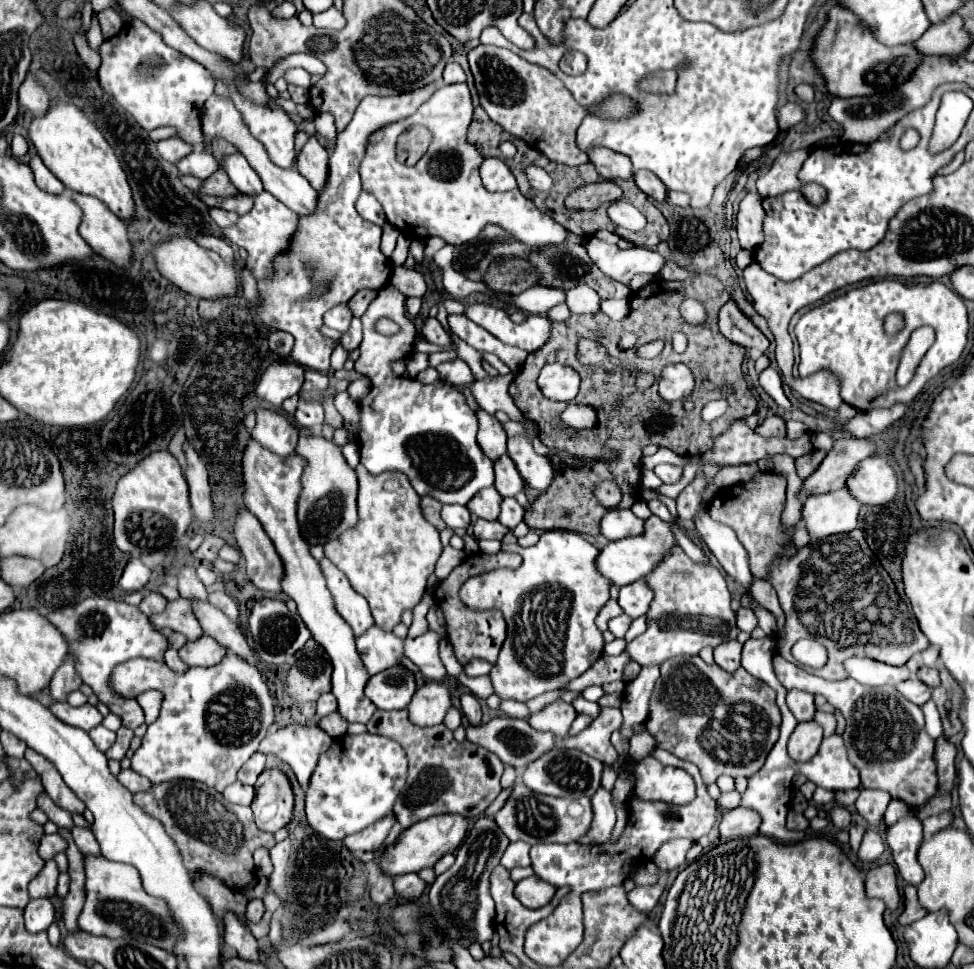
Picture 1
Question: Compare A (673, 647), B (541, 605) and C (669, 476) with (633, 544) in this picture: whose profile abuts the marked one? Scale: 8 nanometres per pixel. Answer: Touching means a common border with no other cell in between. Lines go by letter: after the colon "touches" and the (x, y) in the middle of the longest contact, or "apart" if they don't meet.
A: touches (658, 560)
B: touches (598, 571)
C: apart

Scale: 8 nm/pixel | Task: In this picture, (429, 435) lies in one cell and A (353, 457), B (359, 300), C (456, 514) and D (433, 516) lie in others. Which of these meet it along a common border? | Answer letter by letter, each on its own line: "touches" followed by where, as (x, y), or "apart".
A: touches (359, 452)
B: touches (369, 304)
C: touches (455, 503)
D: touches (433, 498)

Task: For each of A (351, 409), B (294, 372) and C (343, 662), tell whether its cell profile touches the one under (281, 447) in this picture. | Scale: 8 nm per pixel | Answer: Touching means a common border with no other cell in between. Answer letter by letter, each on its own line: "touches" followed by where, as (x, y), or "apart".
A: apart
B: touches (272, 409)
C: touches (269, 450)

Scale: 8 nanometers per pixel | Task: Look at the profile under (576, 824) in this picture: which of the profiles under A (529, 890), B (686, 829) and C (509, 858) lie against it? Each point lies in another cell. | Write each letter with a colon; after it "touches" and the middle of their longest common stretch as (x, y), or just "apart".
A: apart
B: touches (554, 842)
C: touches (521, 841)

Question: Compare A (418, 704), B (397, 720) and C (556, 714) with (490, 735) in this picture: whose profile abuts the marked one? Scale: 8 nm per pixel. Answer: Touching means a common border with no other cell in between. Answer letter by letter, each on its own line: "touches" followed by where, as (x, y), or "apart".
A: apart
B: touches (489, 751)
C: touches (539, 730)

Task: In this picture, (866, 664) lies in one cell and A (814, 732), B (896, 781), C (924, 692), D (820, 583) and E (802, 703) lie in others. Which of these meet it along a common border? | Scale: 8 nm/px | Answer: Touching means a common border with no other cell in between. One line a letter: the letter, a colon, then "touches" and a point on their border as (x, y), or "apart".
A: apart
B: touches (869, 685)
C: touches (903, 680)
D: touches (869, 657)
E: apart

